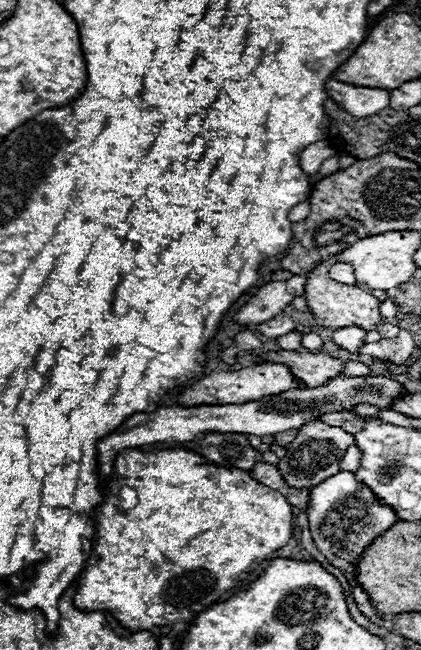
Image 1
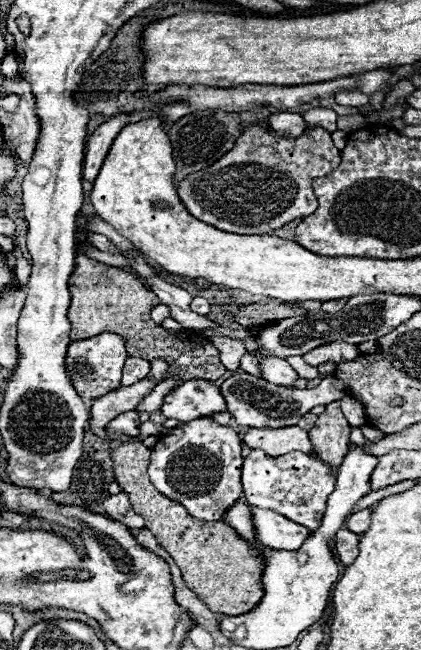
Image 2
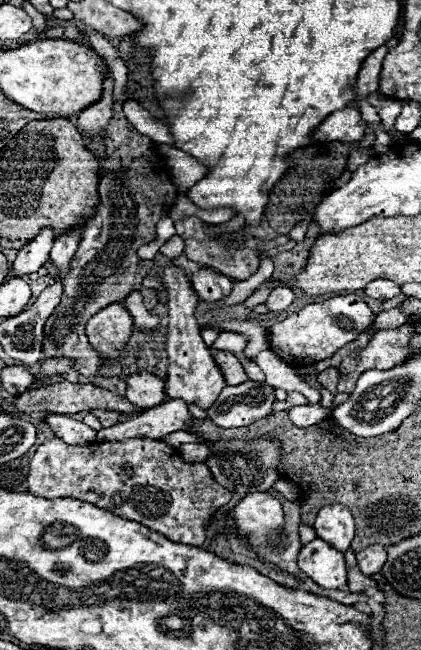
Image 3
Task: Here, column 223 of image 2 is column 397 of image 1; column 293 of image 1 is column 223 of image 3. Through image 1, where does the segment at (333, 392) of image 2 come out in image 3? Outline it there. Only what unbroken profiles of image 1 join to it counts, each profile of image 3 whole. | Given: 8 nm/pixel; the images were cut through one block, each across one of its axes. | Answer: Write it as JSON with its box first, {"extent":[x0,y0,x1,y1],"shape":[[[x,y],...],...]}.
{"extent":[206,380,274,428],"shape":[[[248,380],[240,386],[226,386],[206,414],[220,428],[242,428],[268,416],[274,400],[272,386]]]}

